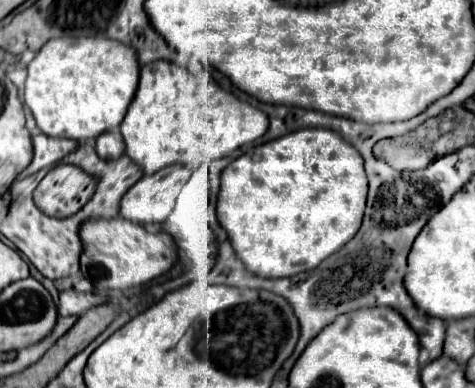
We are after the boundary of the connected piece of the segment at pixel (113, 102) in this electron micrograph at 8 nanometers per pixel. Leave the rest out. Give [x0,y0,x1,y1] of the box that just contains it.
[23,38,139,142]

